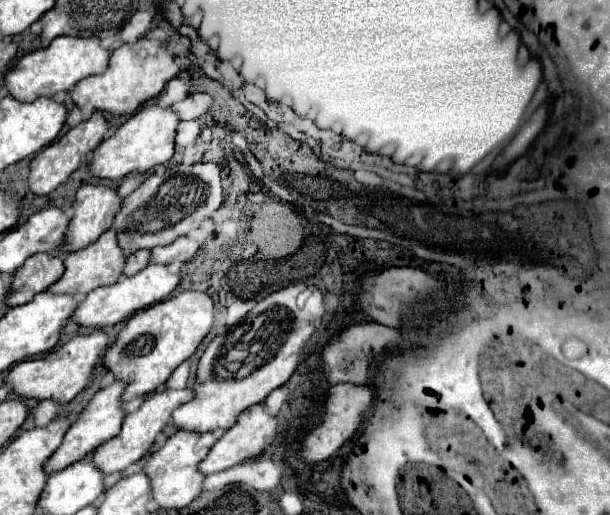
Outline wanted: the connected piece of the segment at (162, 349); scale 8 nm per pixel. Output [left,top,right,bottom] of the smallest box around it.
[105,291,213,401]

